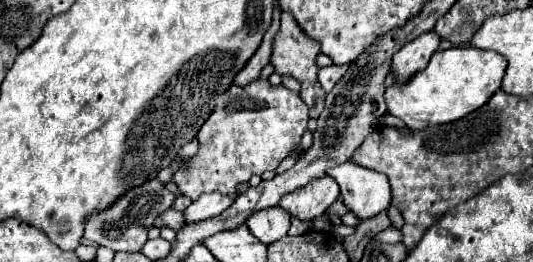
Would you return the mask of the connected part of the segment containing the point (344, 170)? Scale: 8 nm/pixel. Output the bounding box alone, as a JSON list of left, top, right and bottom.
[327,160,391,220]

